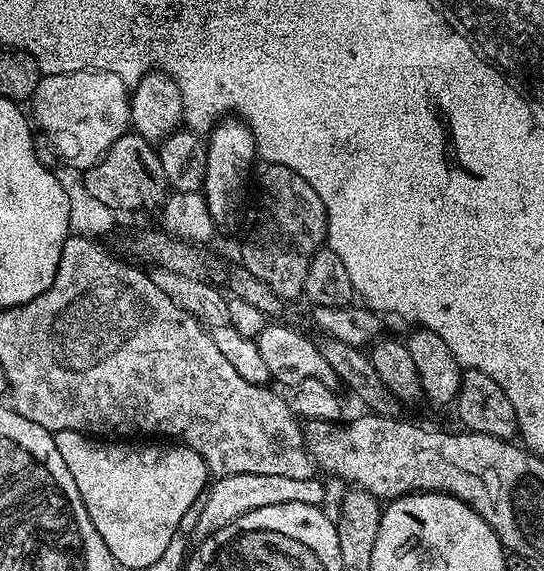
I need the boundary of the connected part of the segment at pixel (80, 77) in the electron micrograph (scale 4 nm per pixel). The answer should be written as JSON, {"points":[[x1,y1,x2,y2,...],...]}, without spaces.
{"points":[[86,69,69,74,48,74,41,77,38,88,32,94,30,114,42,134,52,142,57,155,63,161,65,158,72,162,73,168,78,172,85,172,103,160,104,154,123,134,129,133,132,107,129,87,124,86,127,86,125,79,105,70]]}

